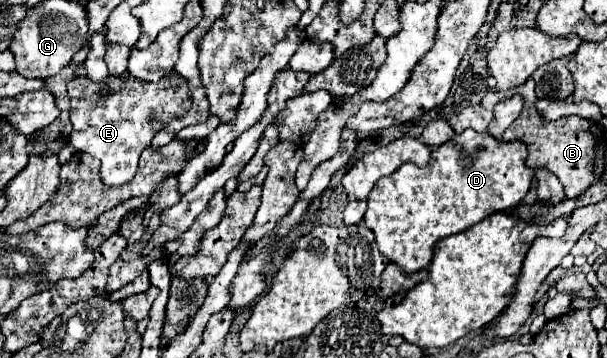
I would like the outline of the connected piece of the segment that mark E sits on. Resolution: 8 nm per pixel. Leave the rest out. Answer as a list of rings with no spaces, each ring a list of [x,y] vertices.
[[[174,71],[160,79],[158,83],[144,83],[132,77],[108,77],[106,81],[106,97],[98,101],[94,91],[100,85],[86,81],[82,75],[68,83],[68,95],[72,103],[70,121],[72,121],[72,135],[70,145],[76,151],[84,151],[100,161],[100,179],[104,185],[124,185],[132,175],[136,175],[138,157],[140,153],[152,143],[154,135],[178,119],[188,111],[190,91]]]

